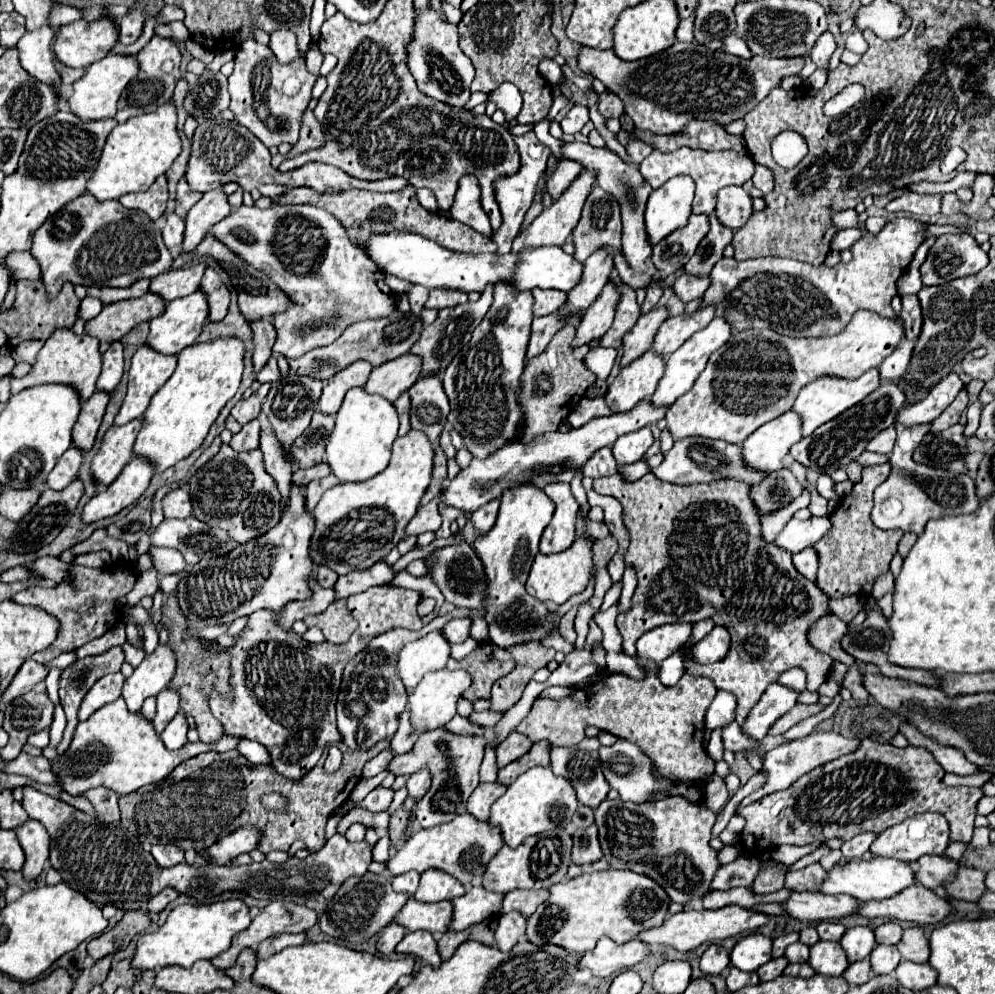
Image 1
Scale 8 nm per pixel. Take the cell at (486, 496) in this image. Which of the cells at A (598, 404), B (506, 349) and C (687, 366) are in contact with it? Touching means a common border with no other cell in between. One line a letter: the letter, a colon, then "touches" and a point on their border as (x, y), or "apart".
A: touches (590, 420)
B: touches (494, 451)
C: touches (655, 405)

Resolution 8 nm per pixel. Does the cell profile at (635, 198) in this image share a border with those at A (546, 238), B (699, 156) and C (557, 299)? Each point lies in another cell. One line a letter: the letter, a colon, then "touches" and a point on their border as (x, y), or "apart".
A: touches (595, 172)
B: touches (643, 179)
C: apart

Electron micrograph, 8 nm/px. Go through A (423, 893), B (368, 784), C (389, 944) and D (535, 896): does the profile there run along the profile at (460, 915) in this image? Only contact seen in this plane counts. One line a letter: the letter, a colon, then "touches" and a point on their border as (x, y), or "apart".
A: touches (459, 895)
B: apart
C: apart
D: touches (500, 904)

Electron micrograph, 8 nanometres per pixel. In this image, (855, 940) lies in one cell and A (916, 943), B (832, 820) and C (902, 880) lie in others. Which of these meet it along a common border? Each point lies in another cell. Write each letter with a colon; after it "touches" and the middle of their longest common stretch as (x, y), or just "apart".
A: apart
B: apart
C: apart

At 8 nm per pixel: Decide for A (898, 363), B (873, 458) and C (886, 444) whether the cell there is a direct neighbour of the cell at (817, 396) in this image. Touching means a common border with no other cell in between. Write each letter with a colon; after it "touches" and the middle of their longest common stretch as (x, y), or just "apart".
A: touches (878, 375)
B: apart
C: apart

